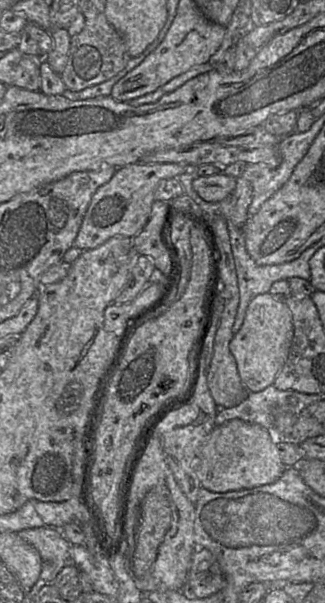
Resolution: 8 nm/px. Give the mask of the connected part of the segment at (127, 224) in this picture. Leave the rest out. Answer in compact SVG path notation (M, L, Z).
M142 162L117 168L110 181L100 186L93 194L73 246L90 250L115 236L134 238L150 219L152 204L155 201L154 193L160 181L178 178L188 169L191 168L177 163Z

